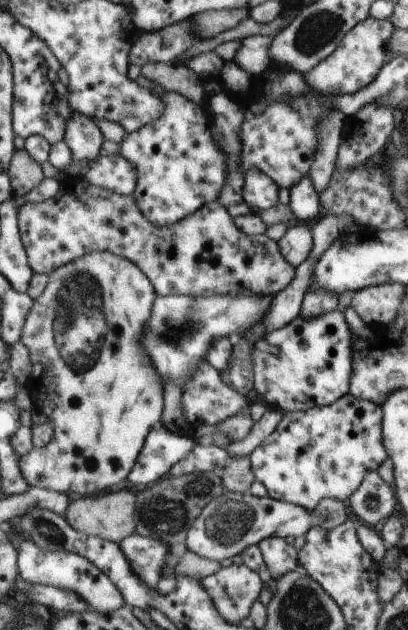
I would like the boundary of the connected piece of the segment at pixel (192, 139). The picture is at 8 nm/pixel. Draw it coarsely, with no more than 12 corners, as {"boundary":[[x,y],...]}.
{"boundary":[[165,92],[120,153],[145,217],[175,225],[217,201],[229,161],[216,114]]}

